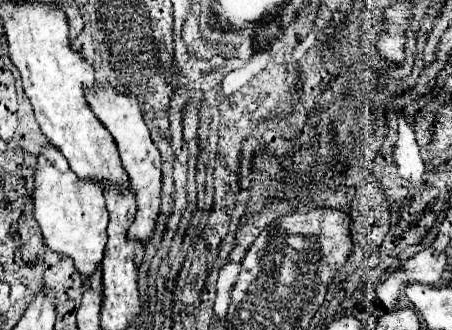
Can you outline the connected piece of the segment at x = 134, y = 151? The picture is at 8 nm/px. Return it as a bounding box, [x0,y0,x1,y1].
[85,82,161,244]

